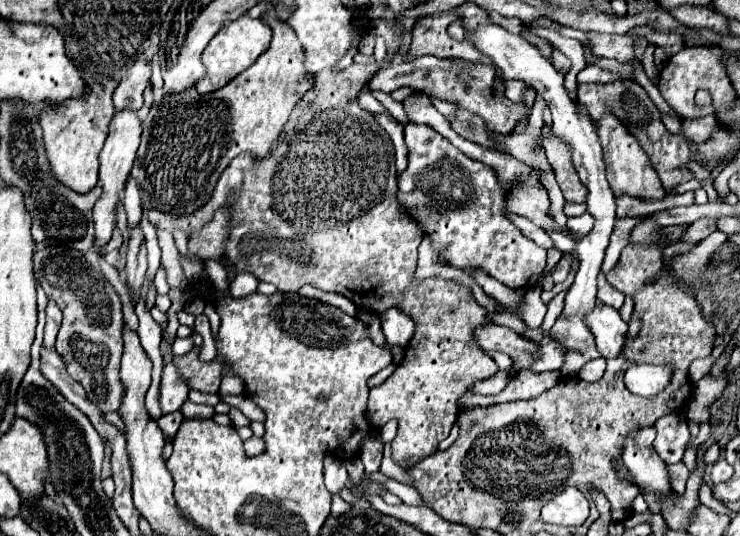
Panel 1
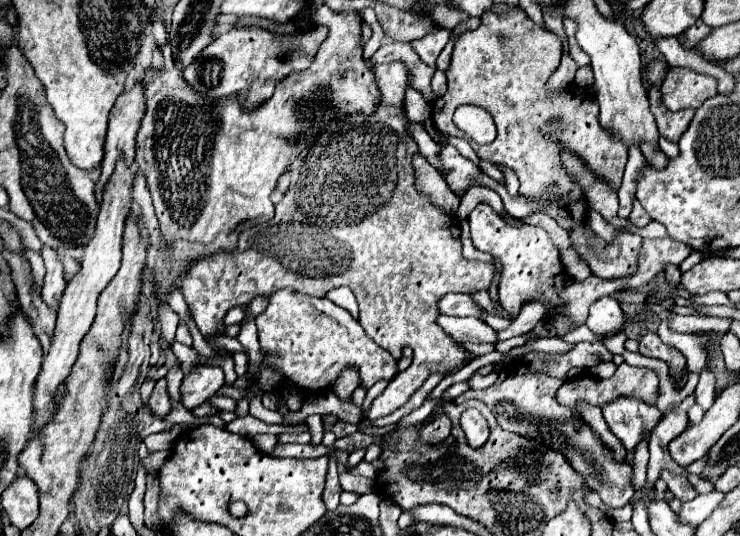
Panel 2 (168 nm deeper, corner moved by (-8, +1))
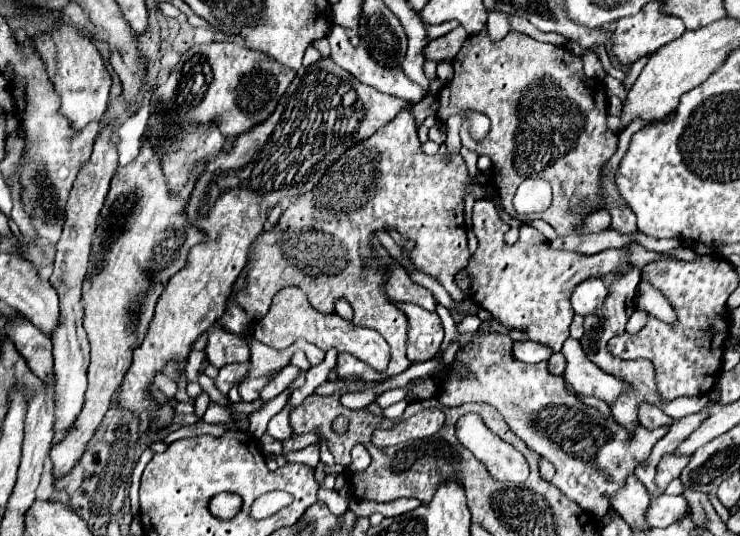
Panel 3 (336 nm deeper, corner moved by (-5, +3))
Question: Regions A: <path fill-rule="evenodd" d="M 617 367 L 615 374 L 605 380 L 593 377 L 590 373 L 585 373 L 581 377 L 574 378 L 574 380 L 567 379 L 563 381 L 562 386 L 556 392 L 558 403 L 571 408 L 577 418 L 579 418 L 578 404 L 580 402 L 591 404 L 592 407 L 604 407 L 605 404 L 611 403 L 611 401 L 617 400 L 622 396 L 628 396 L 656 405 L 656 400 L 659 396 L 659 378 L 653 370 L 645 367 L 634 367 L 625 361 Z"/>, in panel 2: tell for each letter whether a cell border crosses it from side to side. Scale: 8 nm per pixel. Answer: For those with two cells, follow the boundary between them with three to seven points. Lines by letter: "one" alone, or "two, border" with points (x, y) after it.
A: one

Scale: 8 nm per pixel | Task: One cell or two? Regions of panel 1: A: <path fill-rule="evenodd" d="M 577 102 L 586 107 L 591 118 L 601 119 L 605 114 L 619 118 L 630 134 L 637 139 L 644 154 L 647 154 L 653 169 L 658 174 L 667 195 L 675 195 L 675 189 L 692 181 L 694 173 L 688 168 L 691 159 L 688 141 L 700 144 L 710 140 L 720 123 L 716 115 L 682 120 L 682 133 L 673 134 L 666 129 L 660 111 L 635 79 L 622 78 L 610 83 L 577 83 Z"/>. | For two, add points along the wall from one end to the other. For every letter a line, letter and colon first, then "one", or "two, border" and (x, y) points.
A: one

